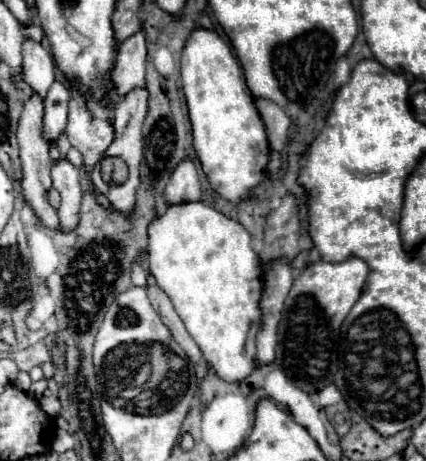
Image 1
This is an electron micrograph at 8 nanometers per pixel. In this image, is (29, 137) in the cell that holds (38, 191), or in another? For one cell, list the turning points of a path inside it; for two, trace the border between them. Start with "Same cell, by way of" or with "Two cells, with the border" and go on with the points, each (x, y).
Same cell, by way of (28, 160)

